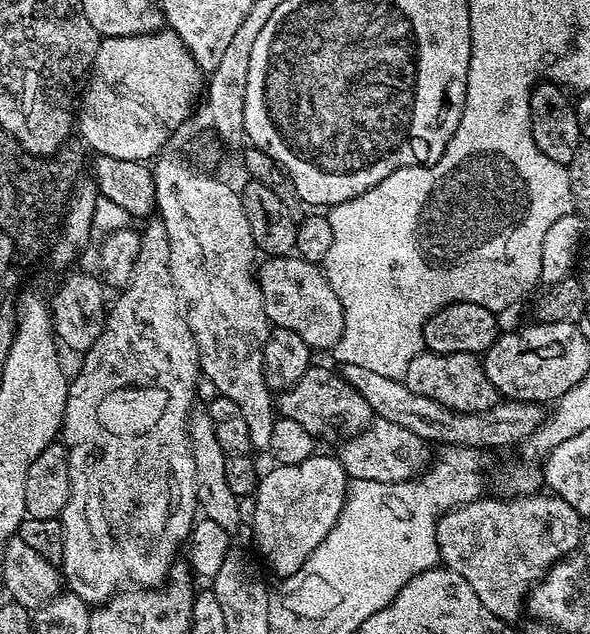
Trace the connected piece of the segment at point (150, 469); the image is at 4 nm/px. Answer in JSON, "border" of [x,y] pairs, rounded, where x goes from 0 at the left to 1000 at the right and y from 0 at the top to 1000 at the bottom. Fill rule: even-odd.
{"border":[[[258,342],[249,347],[251,352],[246,358],[241,358],[237,364],[237,385],[234,386],[234,412],[227,412],[227,431],[224,432],[224,442],[217,445],[217,451],[208,454],[202,461],[203,465],[197,472],[197,479],[188,479],[186,489],[181,492],[176,506],[176,524],[163,533],[159,544],[151,550],[149,555],[141,562],[136,574],[136,585],[129,591],[120,593],[115,607],[115,625],[112,626],[112,645],[108,647],[108,666],[105,669],[105,697],[112,715],[115,716],[115,738],[119,740],[119,784],[112,790],[112,803],[102,811],[98,820],[102,828],[102,845],[108,855],[108,885],[105,890],[105,913],[112,921],[114,931],[120,937],[131,938],[132,943],[151,954],[175,954],[190,943],[192,938],[198,937],[205,929],[215,927],[222,923],[231,929],[264,929],[273,924],[286,912],[292,890],[300,886],[302,877],[298,875],[320,853],[320,844],[325,841],[327,826],[336,819],[336,801],[332,798],[332,748],[329,746],[329,721],[325,719],[325,692],[319,686],[319,675],[322,672],[322,662],[319,662],[319,653],[325,648],[325,628],[332,623],[332,603],[341,603],[342,587],[339,584],[339,558],[332,549],[332,539],[325,530],[325,521],[319,511],[319,500],[312,495],[312,479],[305,476],[305,465],[298,459],[295,443],[288,437],[288,380],[281,374],[281,355],[269,342]]]}

